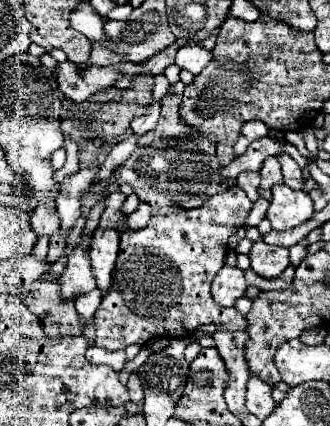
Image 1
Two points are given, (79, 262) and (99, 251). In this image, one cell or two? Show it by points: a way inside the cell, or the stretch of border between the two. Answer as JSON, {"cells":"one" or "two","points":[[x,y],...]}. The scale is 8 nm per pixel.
{"cells":"two","points":[[91,236],[89,257],[93,268],[94,278],[96,278],[97,287]]}

